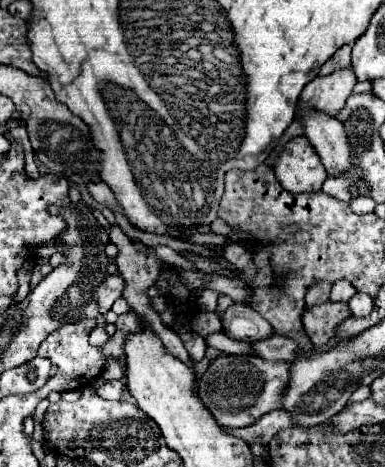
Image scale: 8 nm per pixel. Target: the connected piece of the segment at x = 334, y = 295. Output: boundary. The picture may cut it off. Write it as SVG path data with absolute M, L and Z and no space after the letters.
M337 280L333 282L331 286L331 294L329 294L329 300L337 300L337 302L347 302L357 290L347 282L347 280Z

